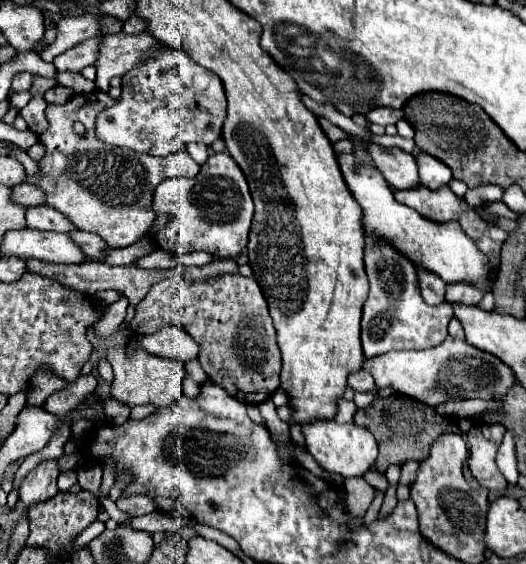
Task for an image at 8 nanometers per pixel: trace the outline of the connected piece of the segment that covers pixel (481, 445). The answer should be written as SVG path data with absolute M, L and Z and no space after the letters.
M484 425L468 431L468 447L470 447L470 471L478 479L478 483L486 489L502 491L506 487L506 479L496 469L494 457L496 449L502 443L506 427L502 425Z

